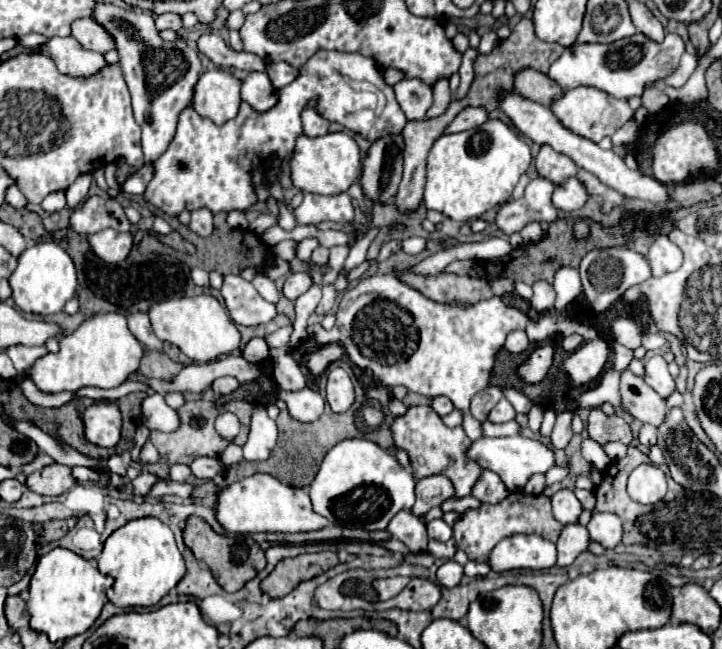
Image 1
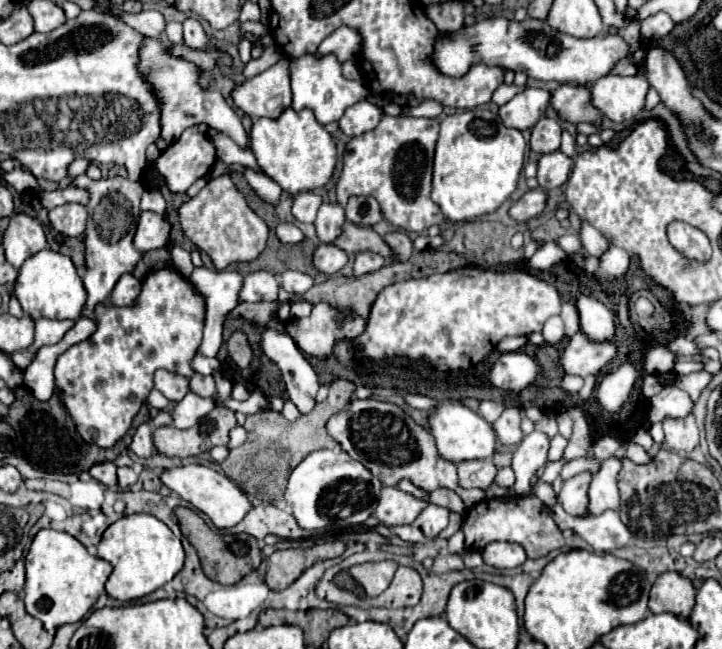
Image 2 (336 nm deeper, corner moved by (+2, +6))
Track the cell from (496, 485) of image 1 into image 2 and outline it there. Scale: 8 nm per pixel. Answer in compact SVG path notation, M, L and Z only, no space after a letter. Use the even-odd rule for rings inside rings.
M466 460L458 464L458 480L462 488L480 488L486 490L498 468L494 466L492 460Z

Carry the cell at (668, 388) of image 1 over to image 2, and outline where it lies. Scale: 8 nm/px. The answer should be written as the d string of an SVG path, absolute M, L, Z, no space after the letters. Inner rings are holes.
M664 386L660 394L650 400L650 422L660 422L664 418L682 418L692 410L692 400L688 392L678 386Z

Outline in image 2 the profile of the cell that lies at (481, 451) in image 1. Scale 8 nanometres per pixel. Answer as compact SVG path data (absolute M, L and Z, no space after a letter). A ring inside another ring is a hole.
M444 402L440 408L434 410L428 418L428 426L432 436L436 438L436 446L442 458L458 464L462 460L478 460L478 458L492 458L496 452L496 432L492 424L482 420L476 412L464 408L456 402Z

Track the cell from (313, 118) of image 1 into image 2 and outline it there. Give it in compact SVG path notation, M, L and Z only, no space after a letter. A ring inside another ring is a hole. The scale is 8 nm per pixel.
M306 54L306 56L302 56L302 58L292 60L292 62L290 62L290 80L292 80L292 108L294 108L296 112L300 112L302 108L310 108L320 124L328 124L328 122L340 120L342 112L344 112L350 104L356 104L358 100L364 100L364 98L368 98L368 94L370 94L370 88L366 88L366 84L364 84L362 80L346 80L346 78L342 78L340 62L336 60L334 54L328 54L328 56L324 56L324 58L316 58L314 54Z

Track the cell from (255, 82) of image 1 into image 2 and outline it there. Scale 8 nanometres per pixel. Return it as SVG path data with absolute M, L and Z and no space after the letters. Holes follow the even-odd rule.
M340 26L336 32L332 32L316 50L316 56L322 58L326 54L334 54L338 58L340 64L344 64L346 60L352 60L358 56L362 46L362 40L358 36L358 32L354 32L352 28Z

